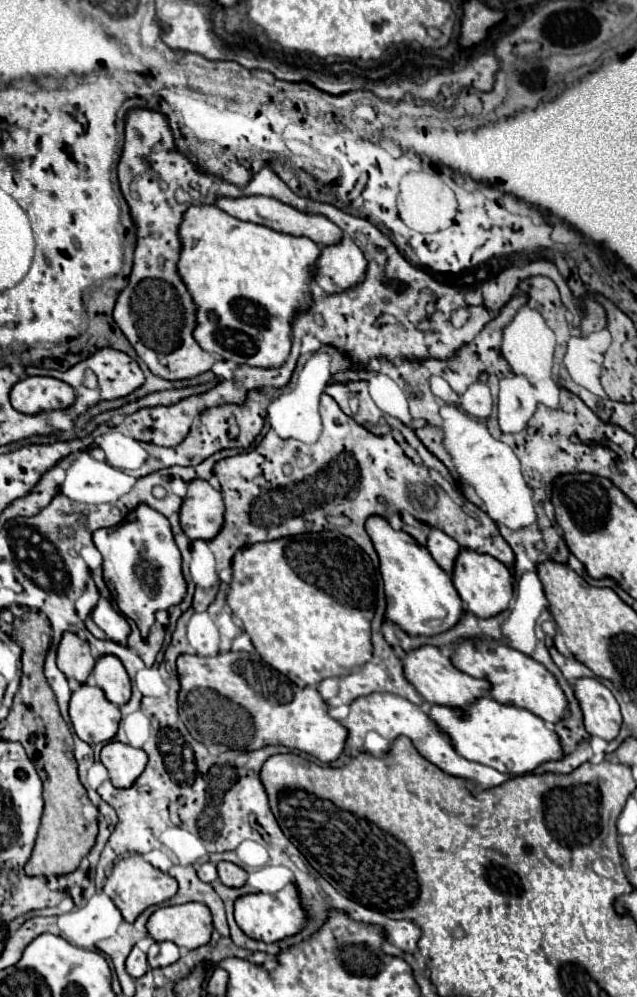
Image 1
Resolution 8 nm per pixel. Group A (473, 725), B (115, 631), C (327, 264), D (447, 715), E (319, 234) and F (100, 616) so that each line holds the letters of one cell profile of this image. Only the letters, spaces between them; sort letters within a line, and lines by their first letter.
A D
B F
C
E

